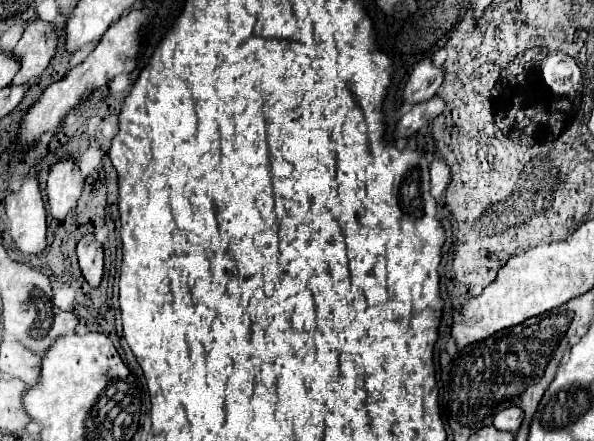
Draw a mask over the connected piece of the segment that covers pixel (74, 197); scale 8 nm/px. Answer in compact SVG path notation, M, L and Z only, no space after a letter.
M66 157L50 167L48 173L48 203L52 217L64 219L78 203L80 191L84 187L84 177L72 157Z

